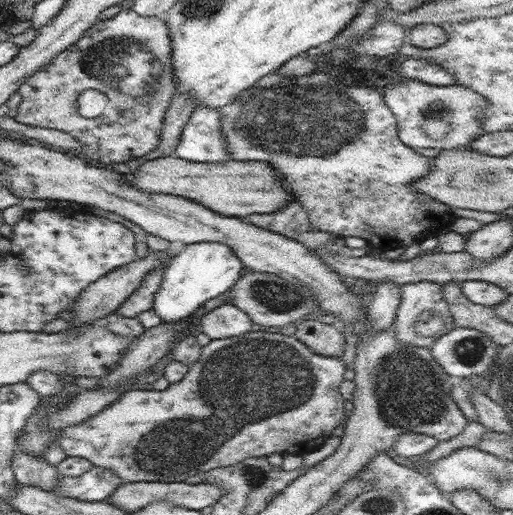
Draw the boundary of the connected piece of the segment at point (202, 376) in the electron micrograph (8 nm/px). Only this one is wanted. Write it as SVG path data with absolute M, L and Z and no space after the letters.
M249 331L237 337L211 340L202 348L202 354L193 365L189 366L187 374L181 381L170 384L165 390L131 390L125 389L119 399L103 411L95 413L83 423L65 427L57 439L57 444L67 456L85 458L94 465L107 468L125 482L160 481L184 482L187 477L197 473L205 473L210 469L237 465L247 457L269 456L271 453L297 453L303 456L318 450L327 438L331 437L333 429L346 421L345 399L341 395L340 385L343 383L345 369L342 358L330 358L327 355L315 353L307 347L295 334L285 335L267 331Z

